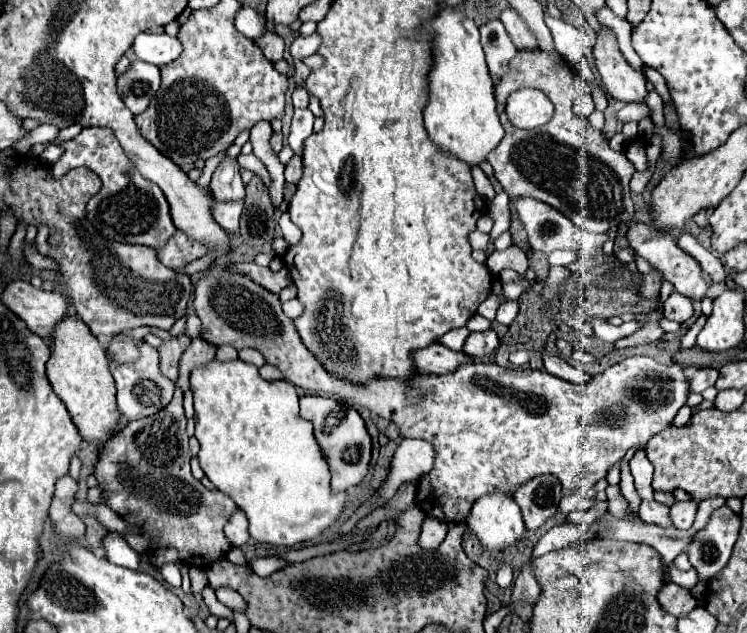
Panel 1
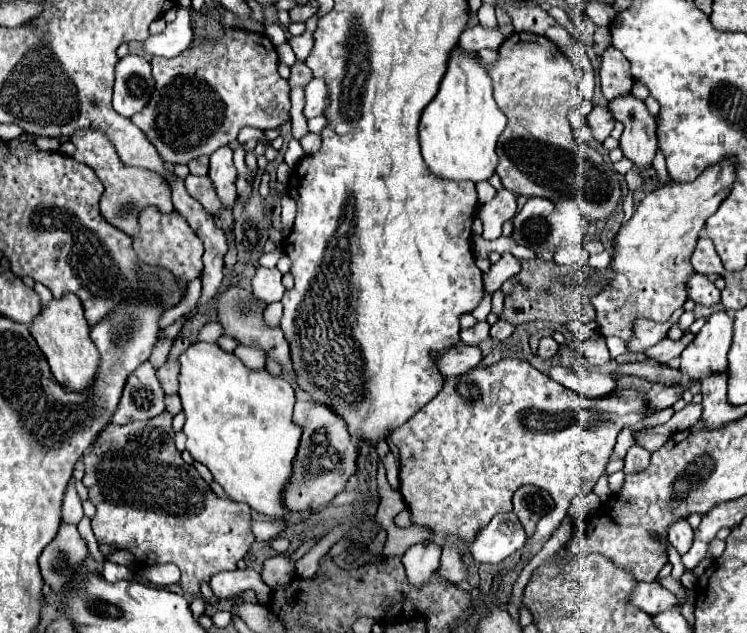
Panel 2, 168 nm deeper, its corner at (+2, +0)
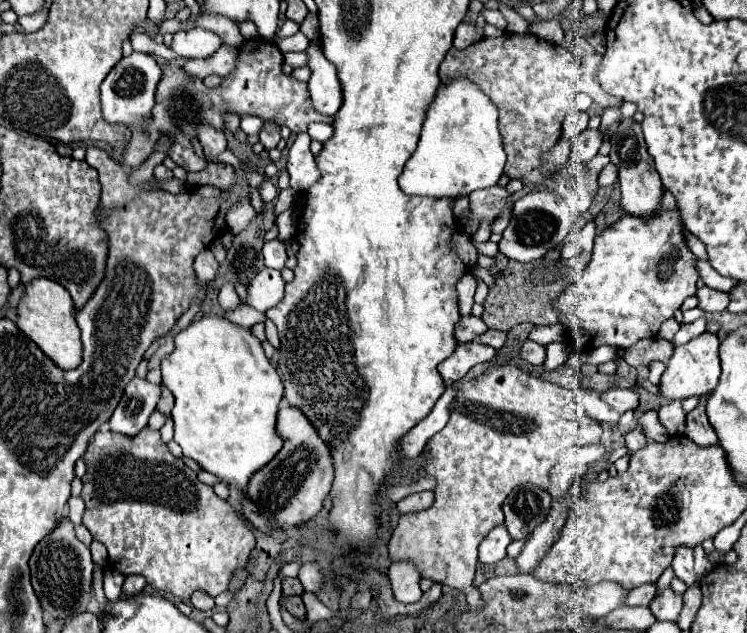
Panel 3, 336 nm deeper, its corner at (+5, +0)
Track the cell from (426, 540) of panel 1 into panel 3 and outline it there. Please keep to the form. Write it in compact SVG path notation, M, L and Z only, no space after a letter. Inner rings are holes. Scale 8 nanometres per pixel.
M392 562L390 570L388 570L388 578L392 582L392 592L396 596L398 602L404 602L404 604L412 604L412 602L418 602L420 596L422 596L422 590L420 590L420 572L416 570L416 564L414 562Z

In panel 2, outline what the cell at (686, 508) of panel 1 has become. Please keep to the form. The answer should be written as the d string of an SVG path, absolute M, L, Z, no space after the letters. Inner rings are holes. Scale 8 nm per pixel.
M679 520L669 528L669 544L683 556L693 544L693 530L687 520Z

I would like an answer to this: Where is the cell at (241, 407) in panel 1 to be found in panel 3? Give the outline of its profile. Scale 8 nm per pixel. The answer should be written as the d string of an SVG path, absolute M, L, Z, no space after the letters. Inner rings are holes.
M204 316L202 320L192 322L186 330L182 330L180 334L174 336L174 342L176 342L174 352L162 360L162 384L166 384L166 386L172 390L172 394L176 396L176 404L174 404L174 408L172 408L172 420L174 420L174 428L176 428L174 440L182 446L184 456L194 458L206 472L216 474L216 476L220 478L220 482L224 482L224 484L234 484L238 490L242 490L242 492L246 494L246 492L248 492L248 482L250 482L250 478L252 478L260 468L264 468L264 466L282 450L282 444L284 444L284 438L282 438L282 436L278 434L278 430L276 430L278 404L280 404L280 400L282 400L282 396L284 396L282 378L278 376L276 368L274 368L274 366L270 364L270 360L266 358L260 342L258 342L258 338L254 338L250 330L240 328L240 326L232 324L232 322L228 322L226 318L220 318L220 316Z

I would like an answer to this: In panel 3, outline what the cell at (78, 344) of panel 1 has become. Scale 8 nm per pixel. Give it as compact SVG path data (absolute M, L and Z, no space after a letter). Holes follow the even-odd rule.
M36 278L26 284L26 294L18 304L18 328L38 344L38 348L52 358L52 362L62 370L74 370L82 362L82 340L80 328L76 324L76 308L72 296L64 286L48 278Z

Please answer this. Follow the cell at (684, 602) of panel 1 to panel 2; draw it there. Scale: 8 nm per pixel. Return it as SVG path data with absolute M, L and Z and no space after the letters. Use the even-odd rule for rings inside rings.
M637 582L631 604L647 614L659 614L667 608L675 608L675 596L659 582Z

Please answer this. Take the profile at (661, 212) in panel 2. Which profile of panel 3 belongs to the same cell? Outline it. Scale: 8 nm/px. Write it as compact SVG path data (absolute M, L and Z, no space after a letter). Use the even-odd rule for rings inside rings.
M658 208L656 214L646 218L624 214L618 222L608 226L594 244L592 258L582 272L582 278L568 286L556 300L556 306L562 310L560 320L572 332L586 336L596 346L610 344L620 348L630 348L642 338L652 338L658 334L660 324L674 316L688 296L694 296L698 282L696 256L690 252L684 238L684 224L680 220L680 210Z

